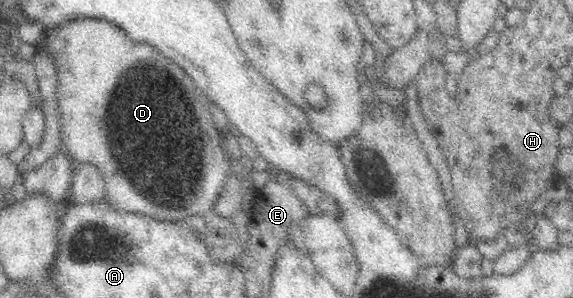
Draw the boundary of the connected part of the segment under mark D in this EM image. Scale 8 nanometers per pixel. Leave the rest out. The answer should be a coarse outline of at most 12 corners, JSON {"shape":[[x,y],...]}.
{"shape":[[44,25],[62,151],[118,213],[206,219],[234,164],[182,69]]}

